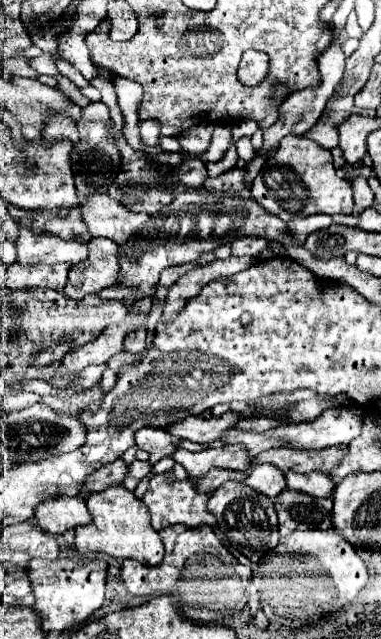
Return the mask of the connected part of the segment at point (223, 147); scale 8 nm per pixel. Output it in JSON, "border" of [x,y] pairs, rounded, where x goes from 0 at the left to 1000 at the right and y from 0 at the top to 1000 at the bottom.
{"border":[[[570,196],[570,202],[559,205],[554,227],[543,230],[538,239],[522,243],[522,249],[528,249],[533,255],[575,252],[575,249],[591,243],[591,236],[596,236],[596,230],[601,230],[606,221],[612,221],[612,218],[606,218],[606,199],[596,199],[596,196]]]}

